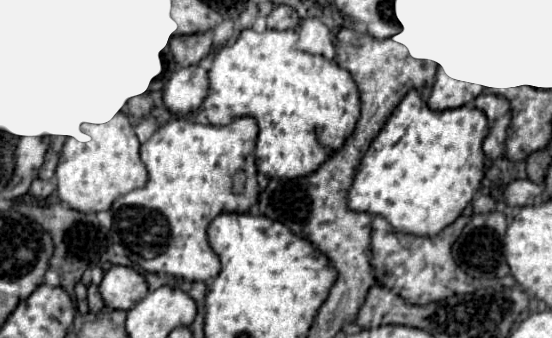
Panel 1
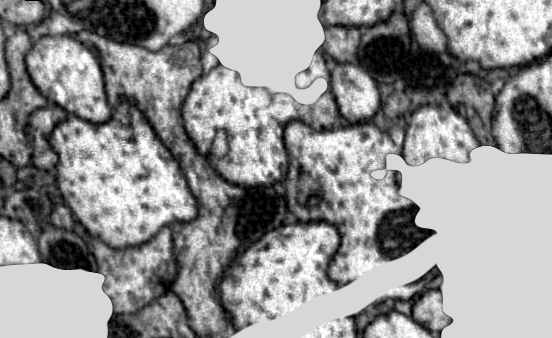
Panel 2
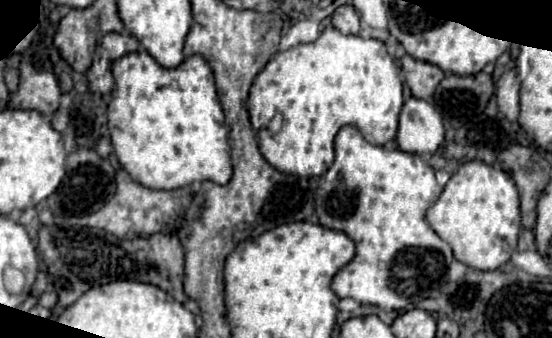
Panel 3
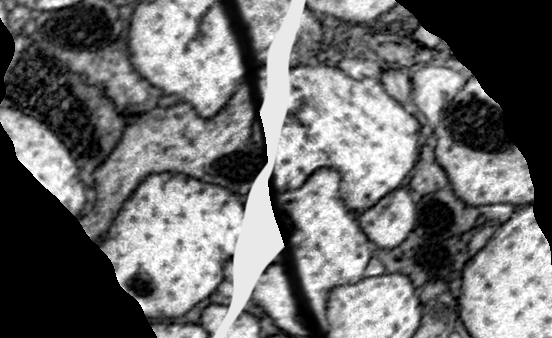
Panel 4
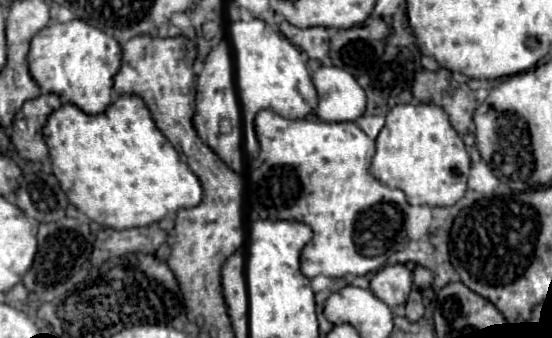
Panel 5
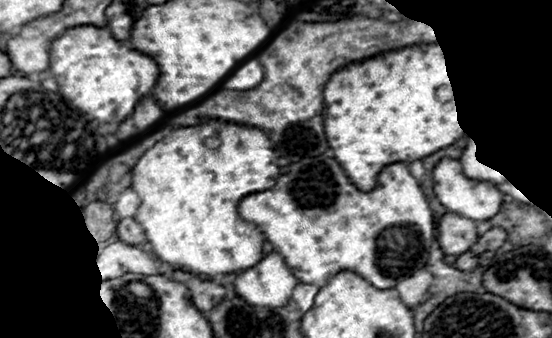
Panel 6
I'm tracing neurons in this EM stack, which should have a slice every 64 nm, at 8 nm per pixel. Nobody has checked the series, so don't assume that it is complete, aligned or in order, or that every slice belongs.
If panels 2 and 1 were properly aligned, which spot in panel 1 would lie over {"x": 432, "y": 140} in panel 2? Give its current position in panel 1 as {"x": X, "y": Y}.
{"x": 108, "y": 141}

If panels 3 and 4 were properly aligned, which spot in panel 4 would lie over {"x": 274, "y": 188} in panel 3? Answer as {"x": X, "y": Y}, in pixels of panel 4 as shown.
{"x": 236, "y": 150}

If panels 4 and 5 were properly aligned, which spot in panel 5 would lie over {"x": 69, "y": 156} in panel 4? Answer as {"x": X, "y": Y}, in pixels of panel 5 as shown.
{"x": 160, "y": 327}

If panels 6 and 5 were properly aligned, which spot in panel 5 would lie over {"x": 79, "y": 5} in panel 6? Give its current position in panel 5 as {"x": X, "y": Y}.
{"x": 10, "y": 80}

